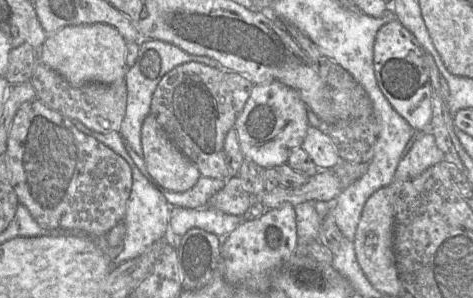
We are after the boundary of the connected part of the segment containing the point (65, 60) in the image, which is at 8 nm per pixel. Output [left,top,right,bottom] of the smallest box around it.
[39,24,128,87]

